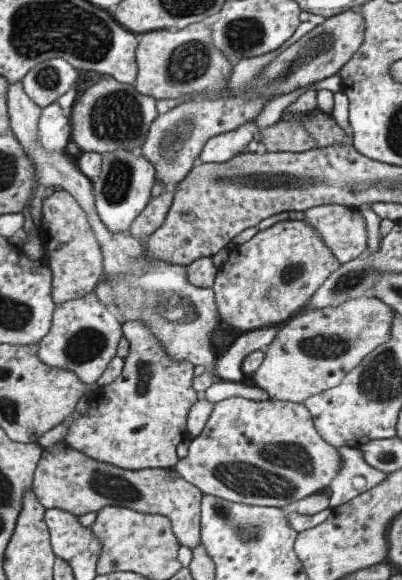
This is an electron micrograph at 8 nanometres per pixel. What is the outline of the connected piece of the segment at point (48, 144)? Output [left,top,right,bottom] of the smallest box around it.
[37,102,71,153]

